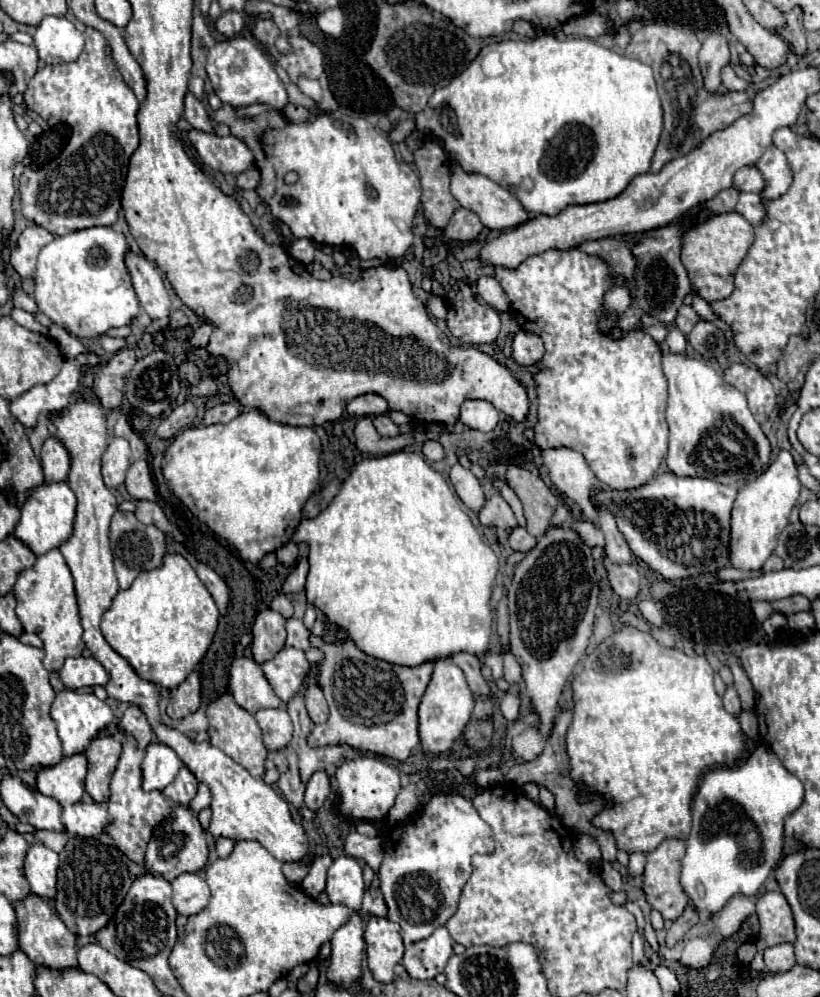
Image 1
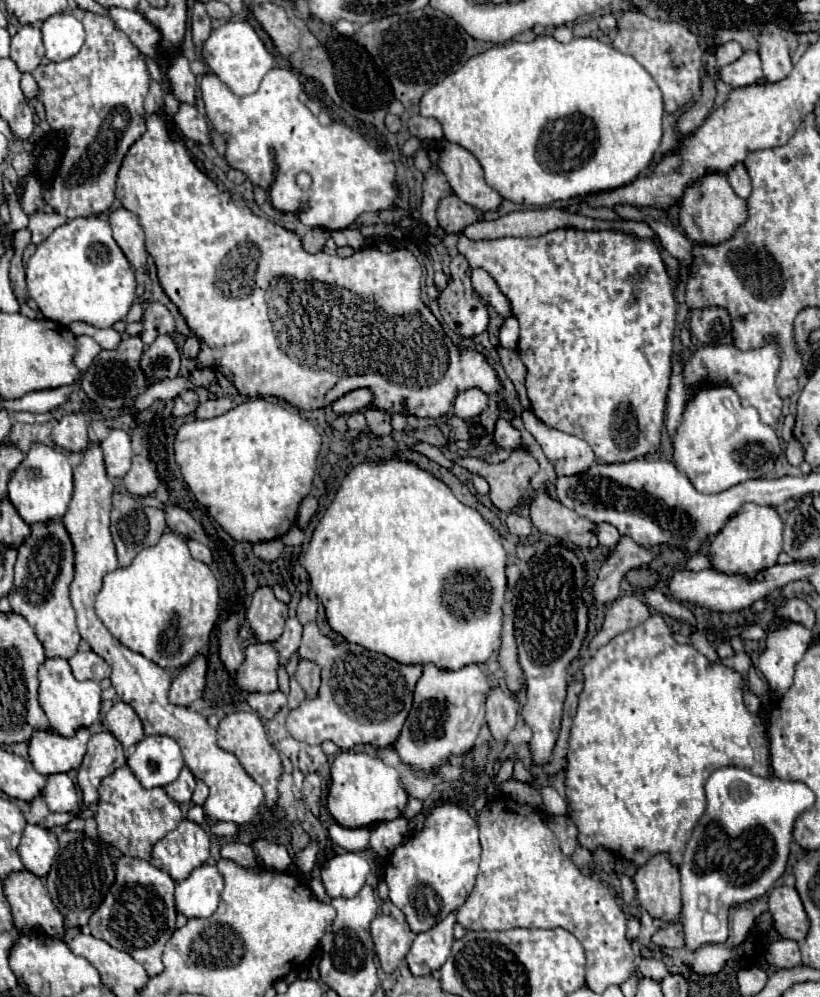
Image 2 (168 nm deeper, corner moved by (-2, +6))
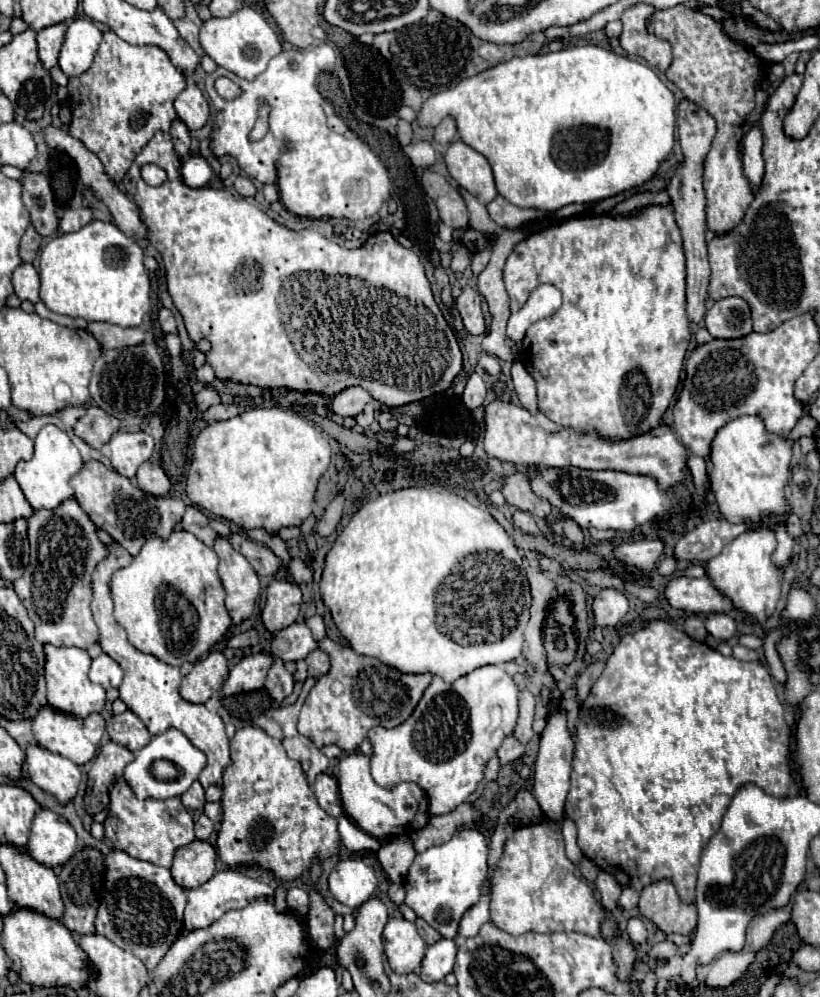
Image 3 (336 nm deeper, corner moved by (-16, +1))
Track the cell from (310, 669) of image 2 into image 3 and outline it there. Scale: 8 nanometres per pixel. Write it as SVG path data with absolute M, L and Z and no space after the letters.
M320 649L312 651L308 657L306 657L306 663L308 663L308 675L314 677L314 679L320 679L324 675L330 673L330 661L328 661L328 655Z

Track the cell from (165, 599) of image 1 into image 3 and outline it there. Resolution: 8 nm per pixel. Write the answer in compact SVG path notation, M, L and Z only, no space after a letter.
M176 529L166 541L146 541L144 549L124 569L118 569L112 577L114 619L126 629L128 641L142 653L150 653L156 659L182 667L184 663L196 663L210 653L210 649L224 637L230 627L230 615L224 607L226 591L218 575L218 557L214 549L192 537L184 529Z

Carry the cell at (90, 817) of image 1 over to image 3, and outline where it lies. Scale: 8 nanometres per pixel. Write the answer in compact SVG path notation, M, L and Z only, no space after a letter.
M38 745L26 747L26 773L34 785L56 797L58 803L70 803L80 787L80 769Z

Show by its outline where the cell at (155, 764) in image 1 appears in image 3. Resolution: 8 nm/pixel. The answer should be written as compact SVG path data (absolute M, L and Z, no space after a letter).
M168 729L162 735L154 735L154 739L136 753L136 759L124 771L124 779L132 785L132 791L138 797L168 799L188 791L190 785L198 779L204 765L204 753L196 749L184 733L180 733L178 729Z

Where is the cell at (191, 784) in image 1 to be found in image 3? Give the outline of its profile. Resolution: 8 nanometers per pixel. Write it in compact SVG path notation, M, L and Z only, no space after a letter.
M194 781L192 783L192 787L180 797L182 799L182 803L184 803L184 807L188 807L188 809L200 809L200 807L204 807L204 789L202 789L202 785L200 785L200 781Z

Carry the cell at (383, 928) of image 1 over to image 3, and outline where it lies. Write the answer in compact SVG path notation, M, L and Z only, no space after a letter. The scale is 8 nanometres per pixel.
M390 919L384 927L382 937L384 937L384 953L394 973L406 975L420 965L426 953L426 943L418 935L414 923L406 919Z

